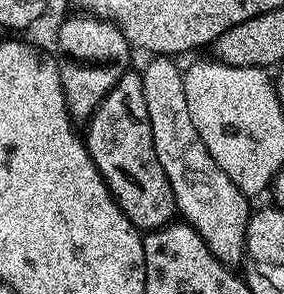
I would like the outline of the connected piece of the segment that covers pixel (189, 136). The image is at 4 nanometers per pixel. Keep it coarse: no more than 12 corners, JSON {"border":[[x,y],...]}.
{"border":[[141,69],[153,147],[178,216],[222,265],[253,212],[201,143],[183,69]]}

